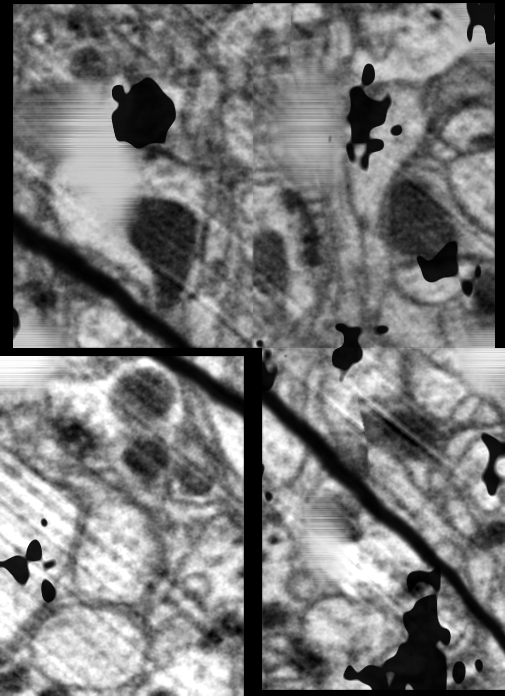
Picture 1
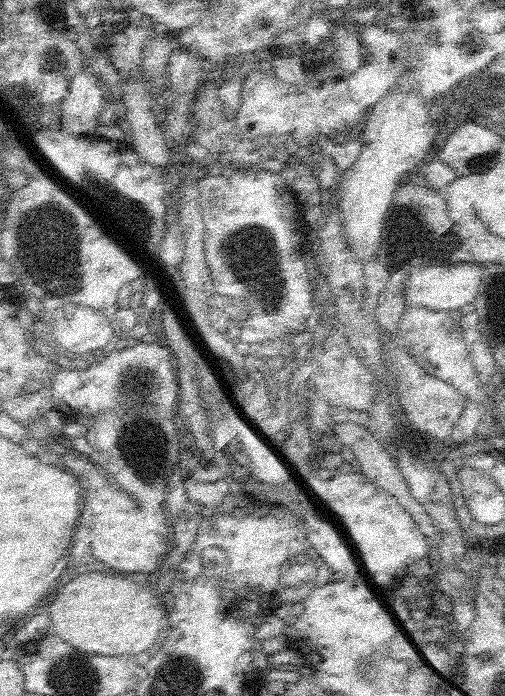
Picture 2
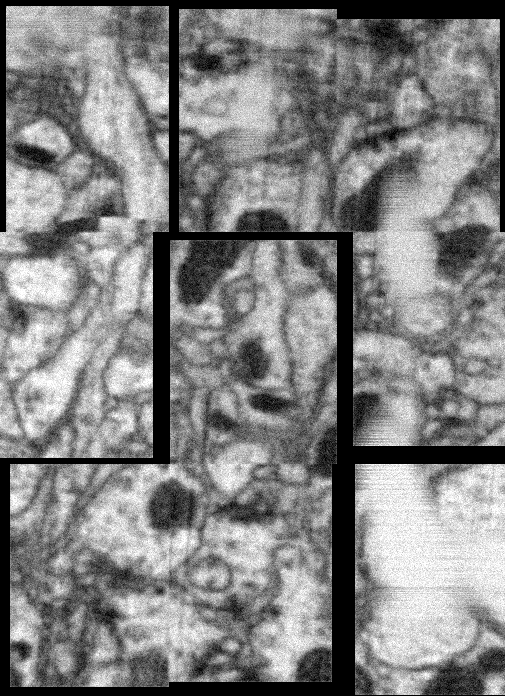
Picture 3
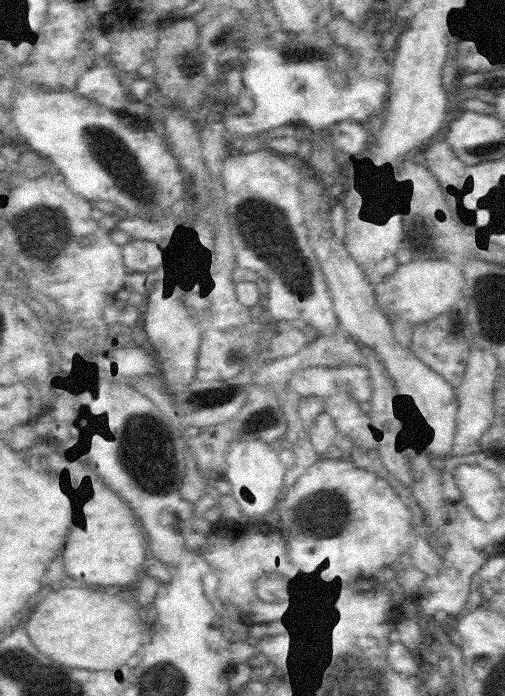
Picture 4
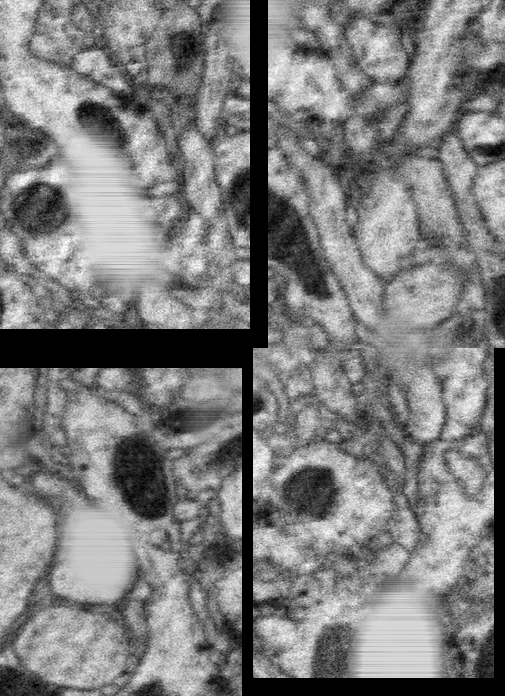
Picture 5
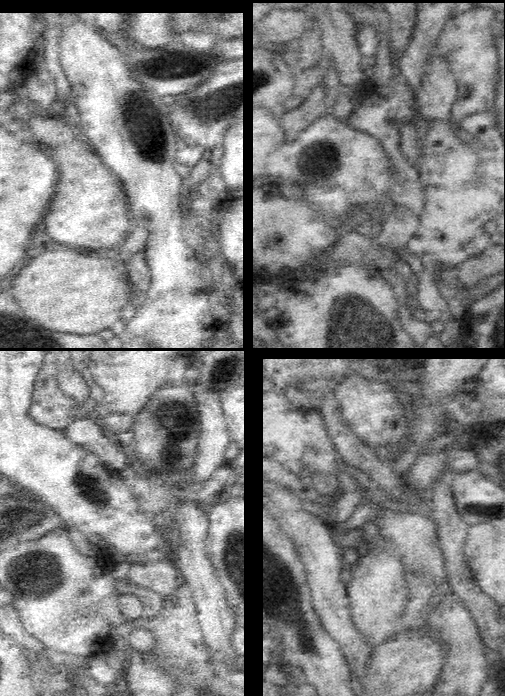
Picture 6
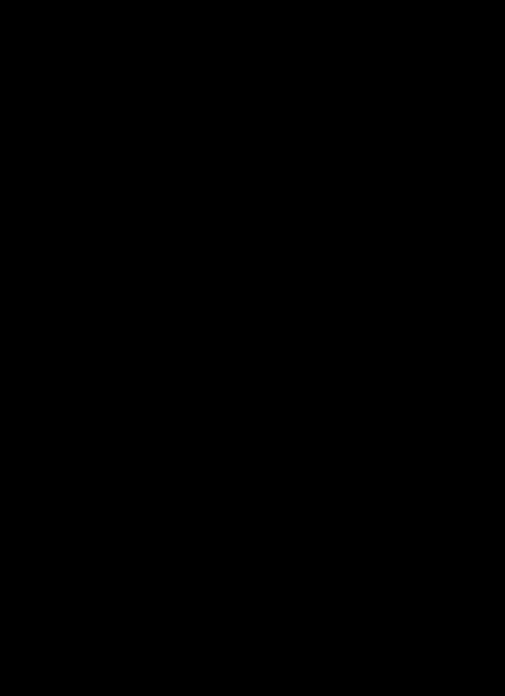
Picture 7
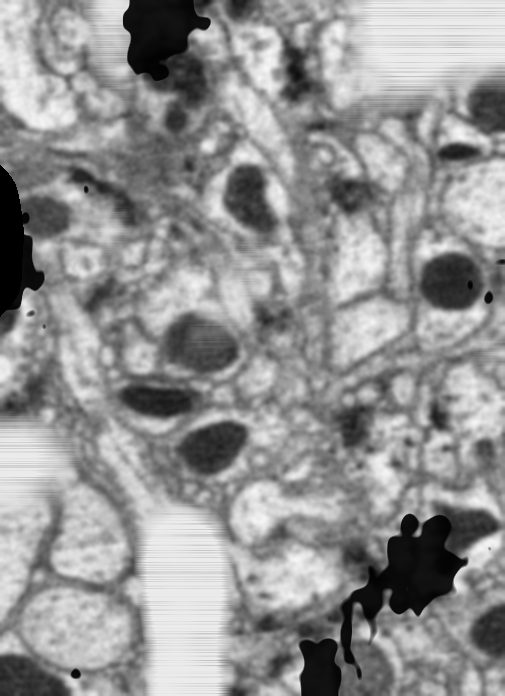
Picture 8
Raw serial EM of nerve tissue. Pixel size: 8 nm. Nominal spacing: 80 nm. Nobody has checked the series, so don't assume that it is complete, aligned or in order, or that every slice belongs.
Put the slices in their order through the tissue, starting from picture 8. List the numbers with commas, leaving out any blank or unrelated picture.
8, 6, 5, 4, 3, 2, 1

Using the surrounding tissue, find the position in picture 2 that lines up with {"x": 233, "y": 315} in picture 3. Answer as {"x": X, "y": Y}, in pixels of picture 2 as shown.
{"x": 232, "y": 330}

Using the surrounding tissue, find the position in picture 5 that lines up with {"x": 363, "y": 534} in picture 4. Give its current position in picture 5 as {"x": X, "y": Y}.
{"x": 351, "y": 516}

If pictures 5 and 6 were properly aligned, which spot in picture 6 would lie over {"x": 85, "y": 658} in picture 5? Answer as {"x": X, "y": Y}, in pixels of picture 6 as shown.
{"x": 86, "y": 302}

